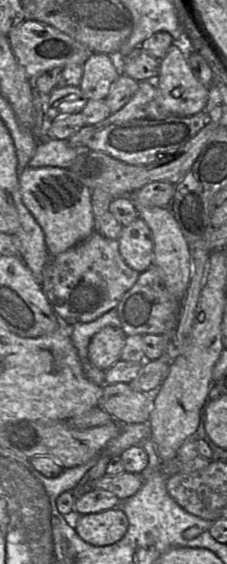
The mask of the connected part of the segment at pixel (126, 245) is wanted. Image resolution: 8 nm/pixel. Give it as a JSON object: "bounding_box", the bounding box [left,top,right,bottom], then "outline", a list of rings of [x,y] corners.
{"bounding_box":[118,218,154,273],"outline":[[[142,218],[123,226],[118,241],[120,254],[132,269],[142,273],[154,264],[153,234]]]}

